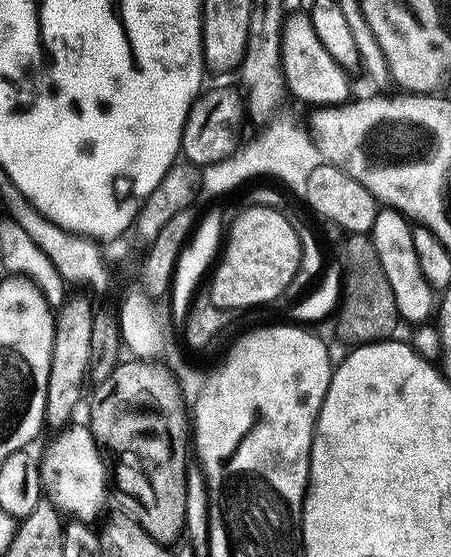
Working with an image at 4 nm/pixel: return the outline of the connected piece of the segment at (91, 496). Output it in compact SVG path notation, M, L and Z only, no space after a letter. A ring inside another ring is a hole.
M69 423L58 428L50 439L49 446L39 457L41 492L58 513L68 515L73 521L93 523L97 512L105 505L105 485L107 489L107 461L102 450L93 439L88 424Z

